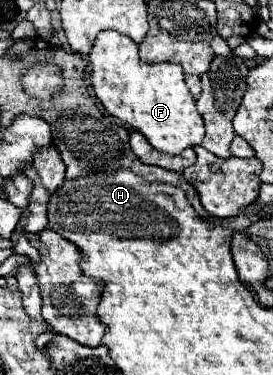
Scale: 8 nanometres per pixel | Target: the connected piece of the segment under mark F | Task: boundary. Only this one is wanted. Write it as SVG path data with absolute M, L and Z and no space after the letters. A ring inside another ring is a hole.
M110 30L96 36L88 60L92 64L90 84L102 106L112 116L142 132L156 150L180 154L186 148L202 144L204 122L184 82L180 64L146 64L138 58L138 44L132 38Z

